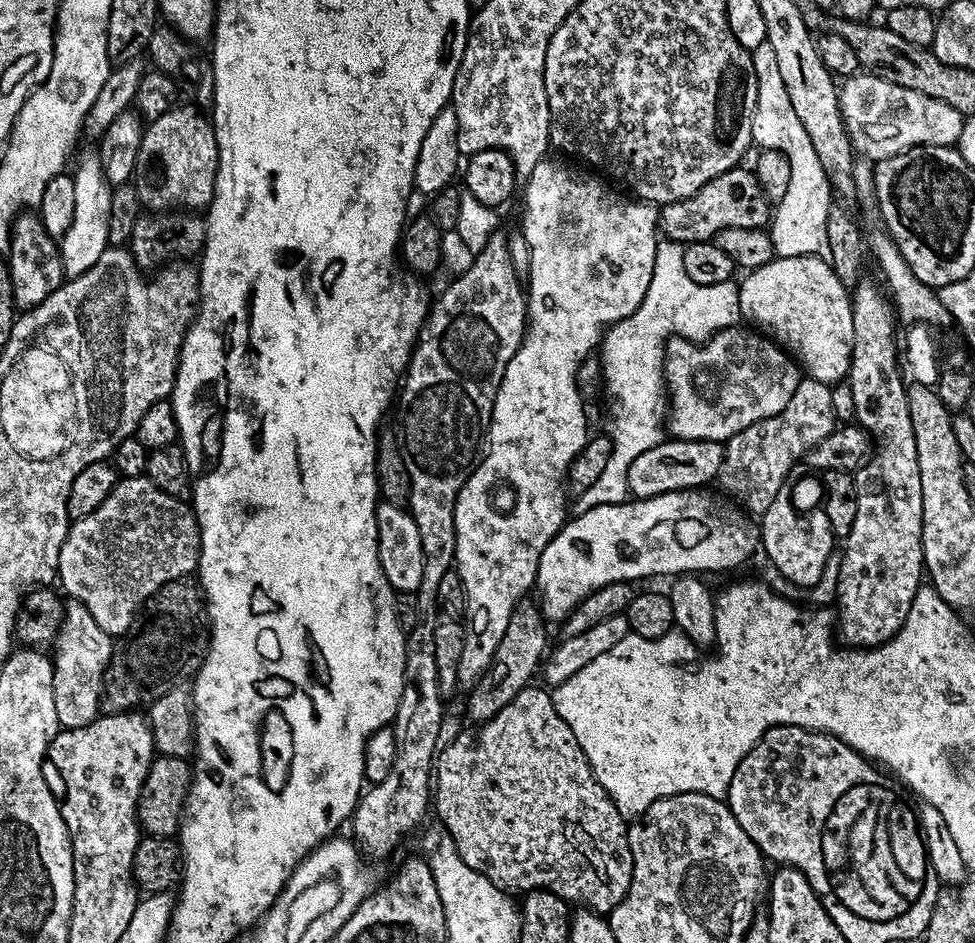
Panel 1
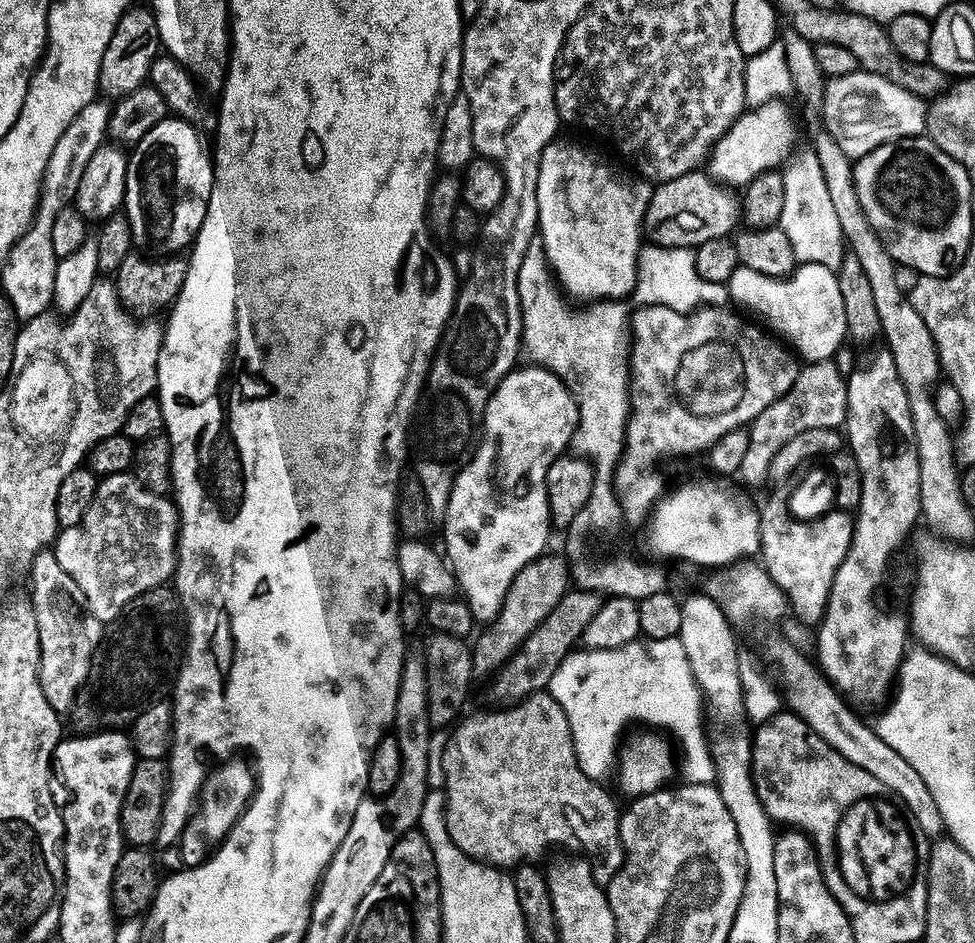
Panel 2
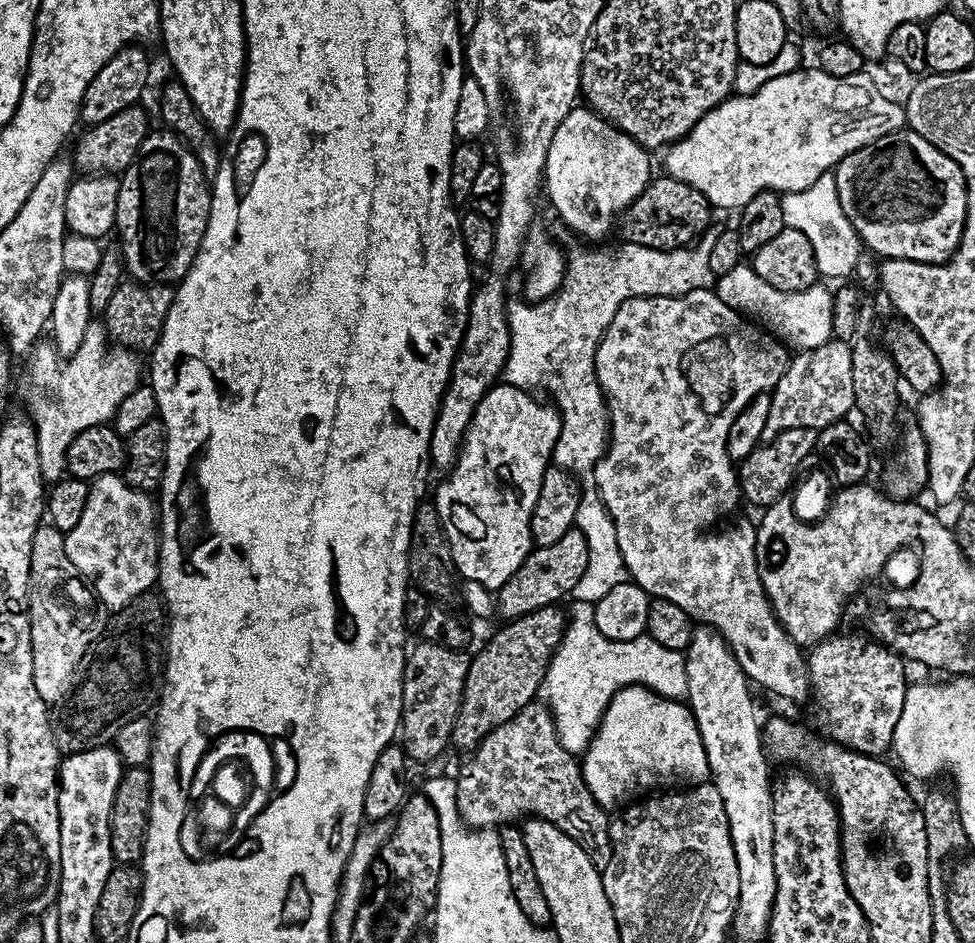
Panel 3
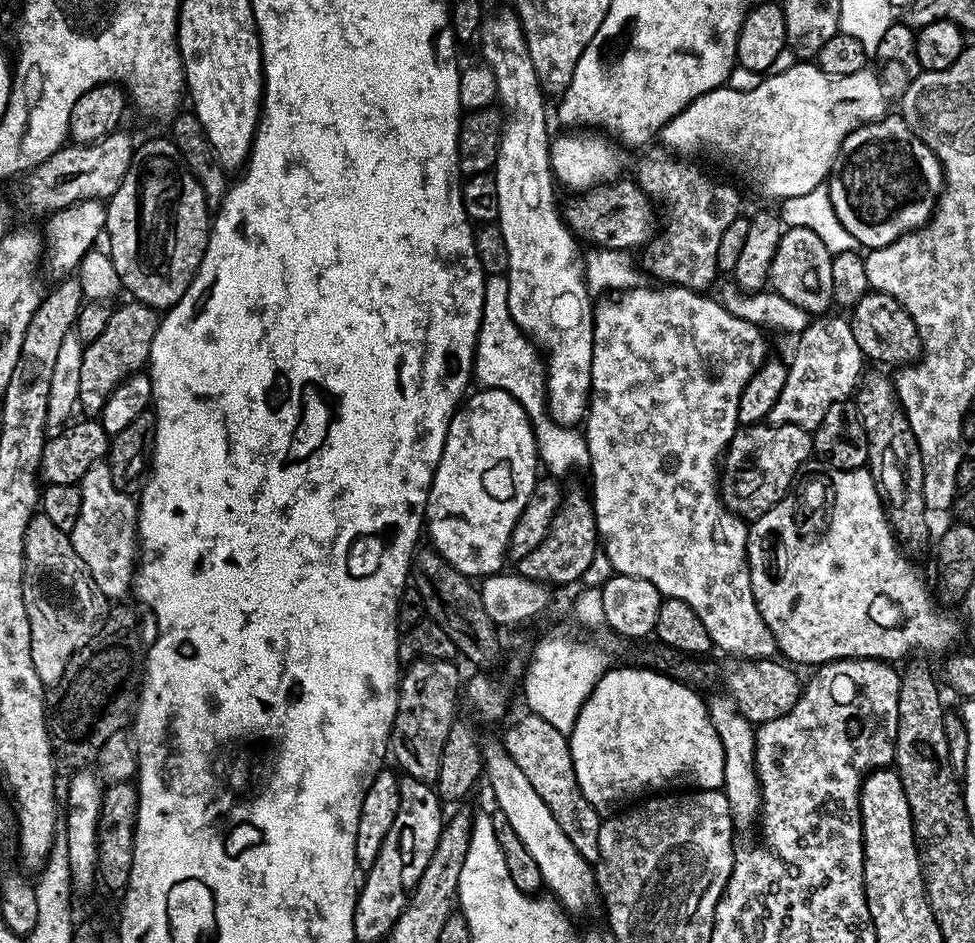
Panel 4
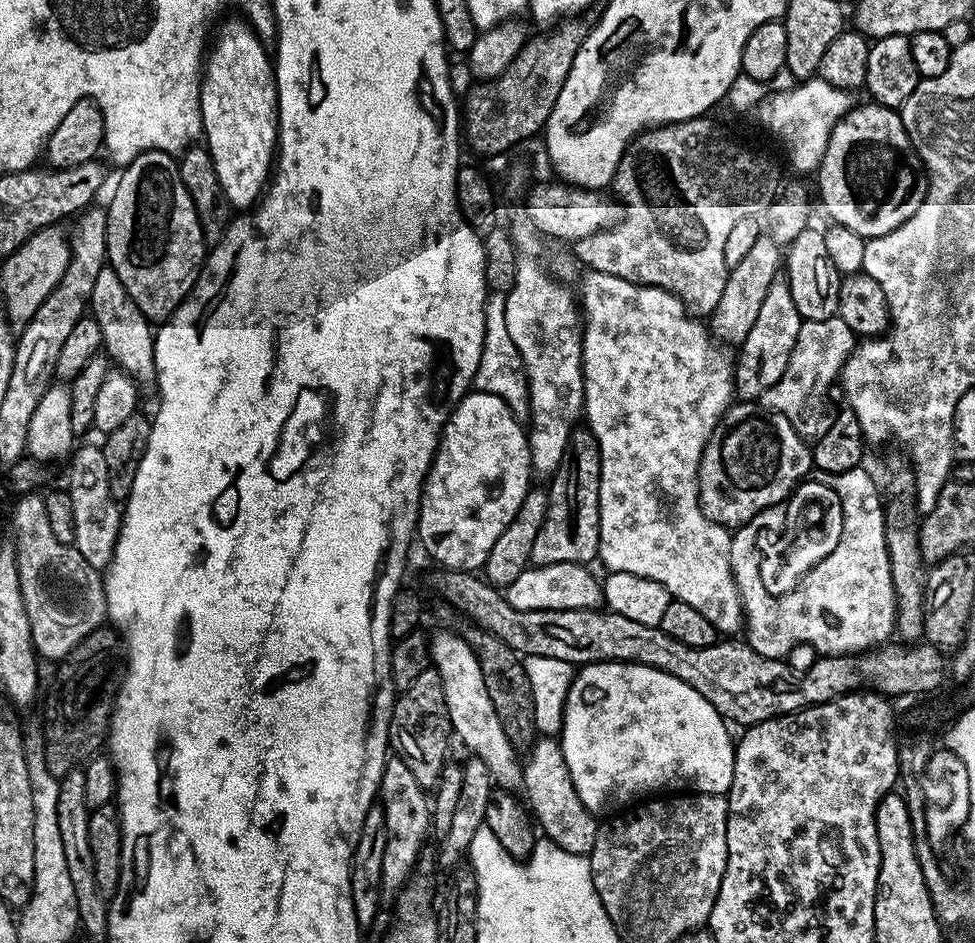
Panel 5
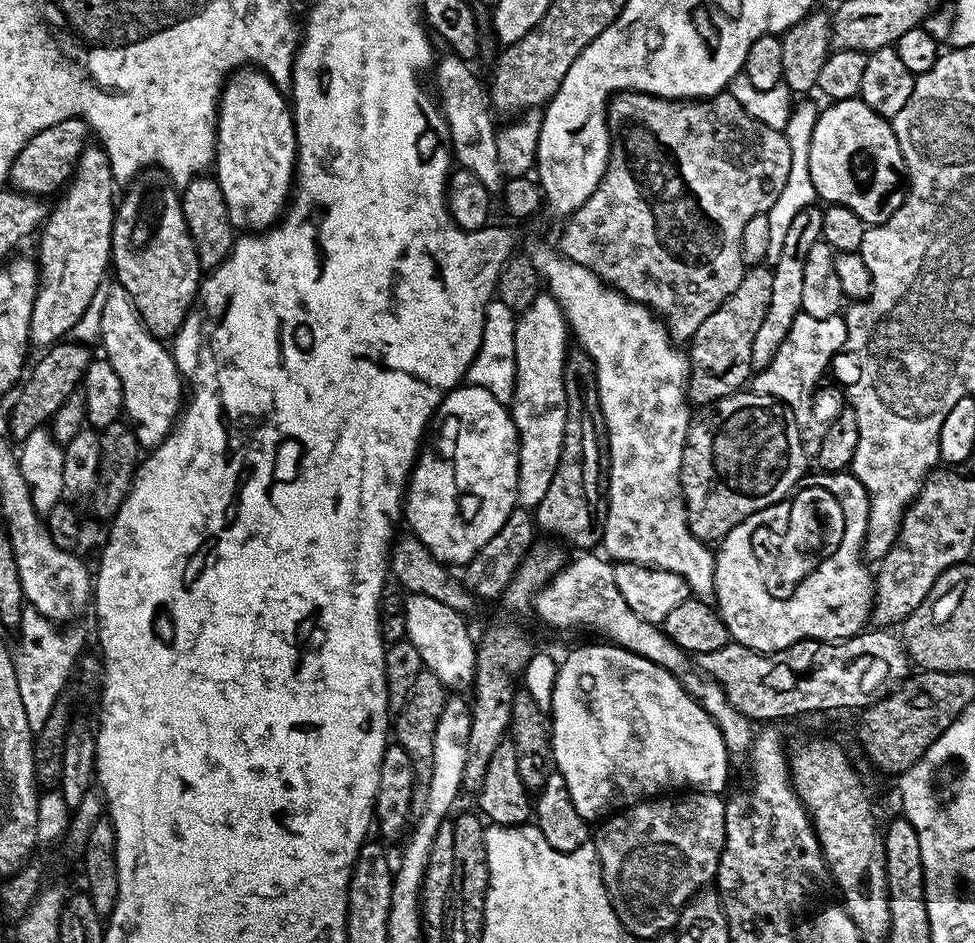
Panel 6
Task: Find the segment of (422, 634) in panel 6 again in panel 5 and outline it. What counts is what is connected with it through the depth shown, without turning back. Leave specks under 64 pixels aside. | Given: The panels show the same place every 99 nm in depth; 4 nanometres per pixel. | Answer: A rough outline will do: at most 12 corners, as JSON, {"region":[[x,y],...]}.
{"region":[[459,631],[431,633],[431,667],[455,739],[486,762],[492,783],[524,783],[506,738]]}

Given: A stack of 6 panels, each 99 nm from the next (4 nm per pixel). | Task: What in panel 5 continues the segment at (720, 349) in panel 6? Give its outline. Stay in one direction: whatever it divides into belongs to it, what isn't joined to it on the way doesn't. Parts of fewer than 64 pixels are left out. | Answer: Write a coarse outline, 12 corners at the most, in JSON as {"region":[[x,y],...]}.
{"region":[[770,234],[728,270],[710,332],[739,346],[757,321],[782,248]]}

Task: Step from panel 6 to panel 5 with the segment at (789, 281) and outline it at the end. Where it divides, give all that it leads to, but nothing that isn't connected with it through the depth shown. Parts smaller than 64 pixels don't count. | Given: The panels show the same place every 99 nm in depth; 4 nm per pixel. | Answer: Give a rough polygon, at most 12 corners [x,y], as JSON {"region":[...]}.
{"region":[[787,273],[774,276],[739,345],[733,391],[761,399],[803,324]]}

